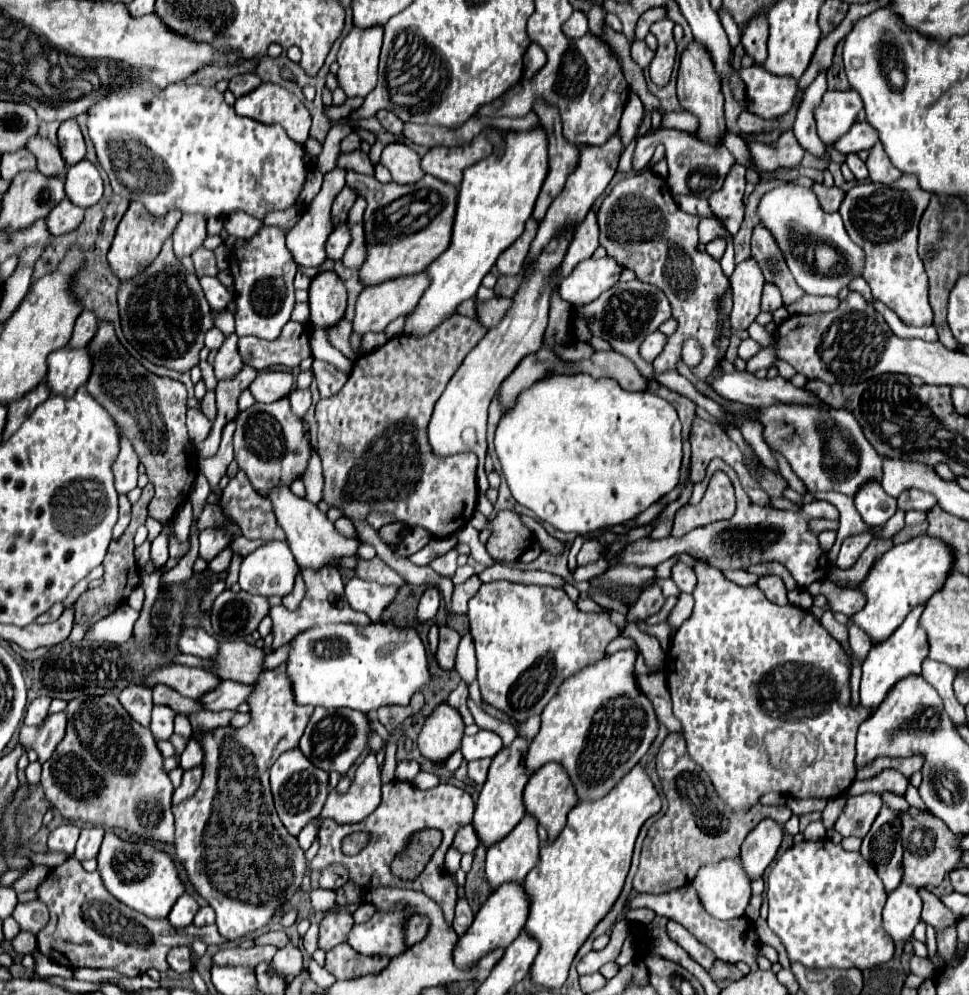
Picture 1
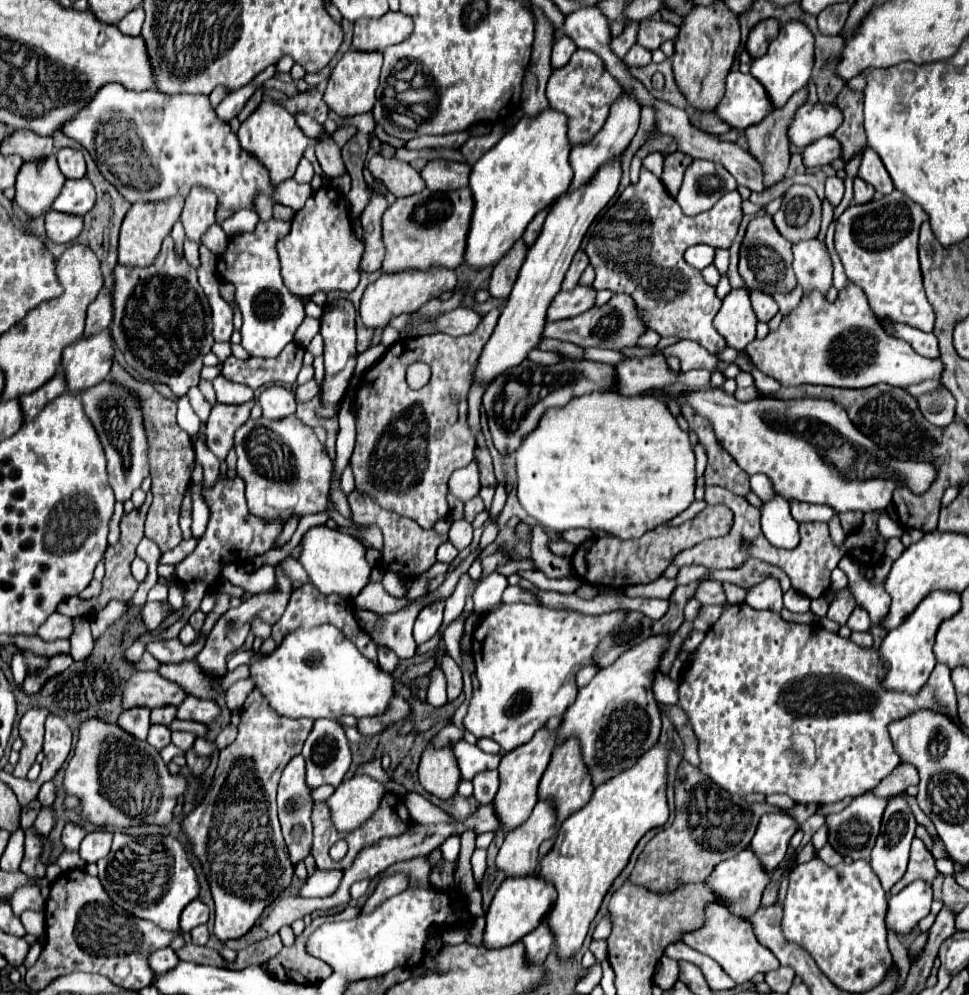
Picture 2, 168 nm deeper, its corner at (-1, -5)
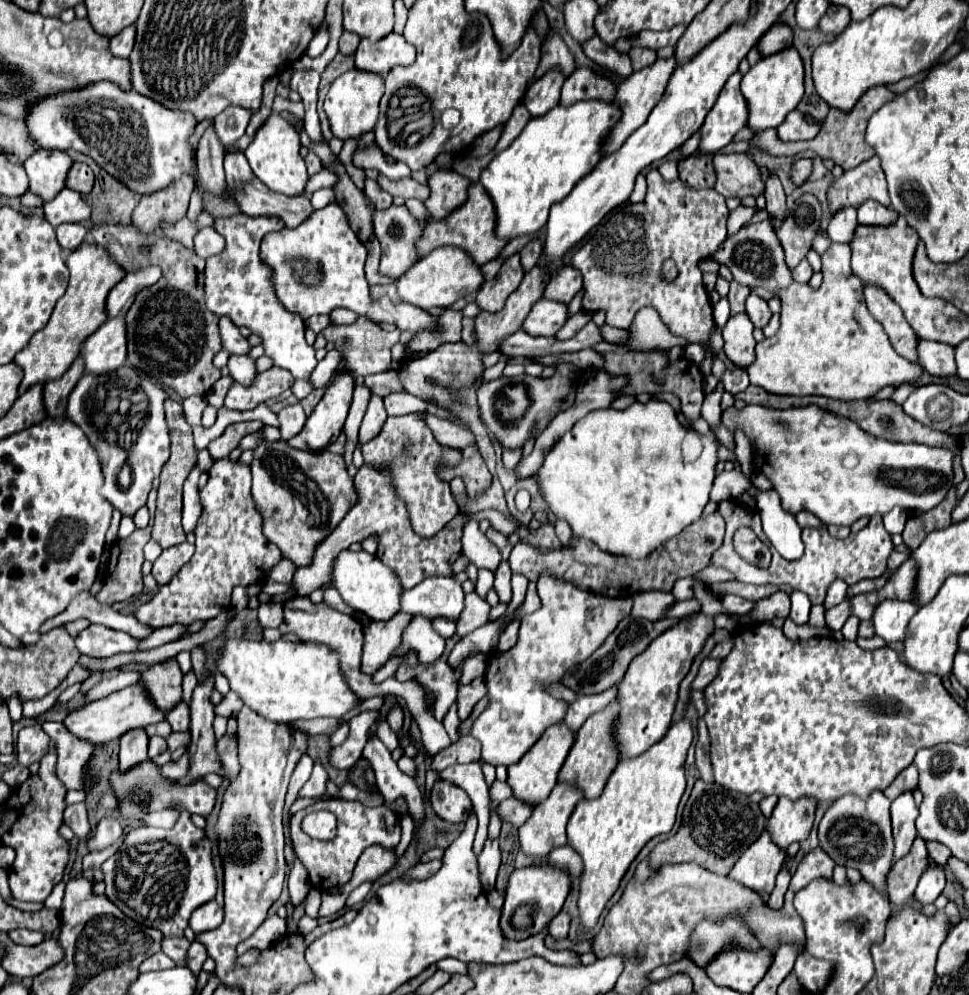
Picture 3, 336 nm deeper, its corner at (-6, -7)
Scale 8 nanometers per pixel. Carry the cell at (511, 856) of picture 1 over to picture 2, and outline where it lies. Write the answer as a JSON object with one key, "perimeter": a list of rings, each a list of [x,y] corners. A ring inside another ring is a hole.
{"perimeter":[[[541,799],[531,817],[511,829],[497,855],[497,867],[509,877],[531,875],[539,861],[539,845],[557,835],[557,815],[549,799]]]}

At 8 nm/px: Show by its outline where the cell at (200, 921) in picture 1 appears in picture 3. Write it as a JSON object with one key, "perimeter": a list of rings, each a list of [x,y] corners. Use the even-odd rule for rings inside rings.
{"perimeter":[[[194,941],[194,943],[190,945],[190,949],[188,949],[188,961],[186,961],[186,965],[192,969],[194,975],[200,973],[202,963],[206,961],[206,957],[208,957],[208,953],[206,953],[204,945],[200,945],[200,941]]]}

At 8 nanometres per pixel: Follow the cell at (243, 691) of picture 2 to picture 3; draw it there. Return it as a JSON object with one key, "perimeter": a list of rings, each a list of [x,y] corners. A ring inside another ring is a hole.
{"perimeter":[[[232,691],[224,697],[224,701],[220,703],[220,705],[216,705],[216,713],[218,715],[222,715],[222,717],[226,717],[226,719],[230,719],[230,717],[236,717],[238,715],[238,711],[242,709],[242,701],[240,701],[240,697],[236,697]]]}

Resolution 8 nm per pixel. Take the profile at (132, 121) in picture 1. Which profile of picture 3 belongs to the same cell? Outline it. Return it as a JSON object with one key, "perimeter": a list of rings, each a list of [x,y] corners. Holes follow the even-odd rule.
{"perimeter":[[[110,81],[34,103],[26,125],[42,149],[66,151],[72,147],[90,155],[102,169],[140,195],[166,189],[184,173],[196,173],[196,149],[188,141],[198,125],[192,113],[164,109],[158,101],[136,91],[122,91]]]}

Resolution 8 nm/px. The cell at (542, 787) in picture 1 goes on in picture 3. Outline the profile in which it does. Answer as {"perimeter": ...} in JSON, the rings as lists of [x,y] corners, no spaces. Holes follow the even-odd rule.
{"perimeter":[[[608,705],[604,711],[598,711],[590,715],[584,725],[578,729],[574,737],[574,745],[558,773],[558,783],[568,783],[582,791],[584,799],[596,799],[600,797],[610,773],[614,771],[618,763],[618,751],[612,743],[612,717],[616,717],[616,705]]]}

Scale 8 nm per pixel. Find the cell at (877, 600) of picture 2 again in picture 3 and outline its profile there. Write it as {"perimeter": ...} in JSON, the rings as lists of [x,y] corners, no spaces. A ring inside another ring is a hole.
{"perimeter":[[[884,599],[874,607],[872,623],[876,629],[876,635],[892,641],[904,641],[906,625],[916,613],[916,605],[910,601],[896,601],[896,599]]]}

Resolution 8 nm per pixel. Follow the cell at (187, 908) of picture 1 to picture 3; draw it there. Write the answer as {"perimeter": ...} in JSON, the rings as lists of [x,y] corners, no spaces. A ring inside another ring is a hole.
{"perimeter":[[[208,901],[204,903],[200,909],[196,909],[190,917],[190,927],[196,935],[204,933],[204,931],[210,931],[210,929],[216,929],[224,919],[224,911],[222,907],[216,903],[216,901]]]}

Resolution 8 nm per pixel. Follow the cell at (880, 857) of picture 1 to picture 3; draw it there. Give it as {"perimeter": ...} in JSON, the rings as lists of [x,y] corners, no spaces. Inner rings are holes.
{"perimeter":[[[910,791],[892,801],[892,833],[894,833],[892,863],[904,857],[904,853],[908,853],[908,849],[912,847],[912,841],[918,835],[916,825],[914,825],[916,817],[918,817],[918,807]]]}

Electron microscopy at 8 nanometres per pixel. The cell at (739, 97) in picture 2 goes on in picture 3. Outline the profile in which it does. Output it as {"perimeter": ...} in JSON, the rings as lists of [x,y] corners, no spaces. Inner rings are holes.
{"perimeter":[[[734,73],[726,81],[716,105],[710,109],[702,125],[700,151],[716,153],[724,145],[728,145],[734,139],[734,135],[746,125],[748,125],[748,101],[744,101],[740,93],[740,73]]]}

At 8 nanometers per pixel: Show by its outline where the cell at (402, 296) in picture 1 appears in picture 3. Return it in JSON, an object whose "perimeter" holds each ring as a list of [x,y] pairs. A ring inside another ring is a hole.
{"perimeter":[[[440,247],[434,249],[430,255],[418,259],[402,277],[396,279],[398,297],[404,303],[416,305],[420,309],[432,309],[432,307],[450,307],[460,297],[480,289],[482,285],[482,273],[472,263],[472,259],[456,247]]]}

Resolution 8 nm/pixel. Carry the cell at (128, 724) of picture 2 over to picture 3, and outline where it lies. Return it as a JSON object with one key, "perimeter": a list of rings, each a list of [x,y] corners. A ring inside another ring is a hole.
{"perimeter":[[[132,729],[120,737],[120,771],[126,771],[148,757],[148,735],[144,729]]]}

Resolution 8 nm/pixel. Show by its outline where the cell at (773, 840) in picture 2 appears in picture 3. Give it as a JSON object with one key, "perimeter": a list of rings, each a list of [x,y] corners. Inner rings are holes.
{"perimeter":[[[780,797],[772,817],[768,819],[766,831],[782,849],[788,849],[790,843],[808,837],[814,823],[814,809],[814,799],[804,797],[800,801],[790,801],[788,797]]]}

